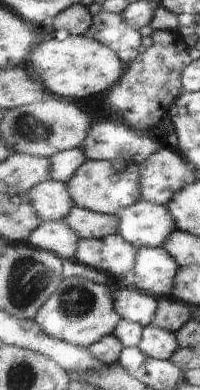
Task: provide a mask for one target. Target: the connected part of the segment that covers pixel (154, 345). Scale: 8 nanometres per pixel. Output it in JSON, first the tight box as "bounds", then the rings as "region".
{"bounds":[139,327,181,360],"region":[[[145,327],[144,340],[139,347],[148,355],[157,359],[171,360],[181,347],[177,333],[155,327]]]}

